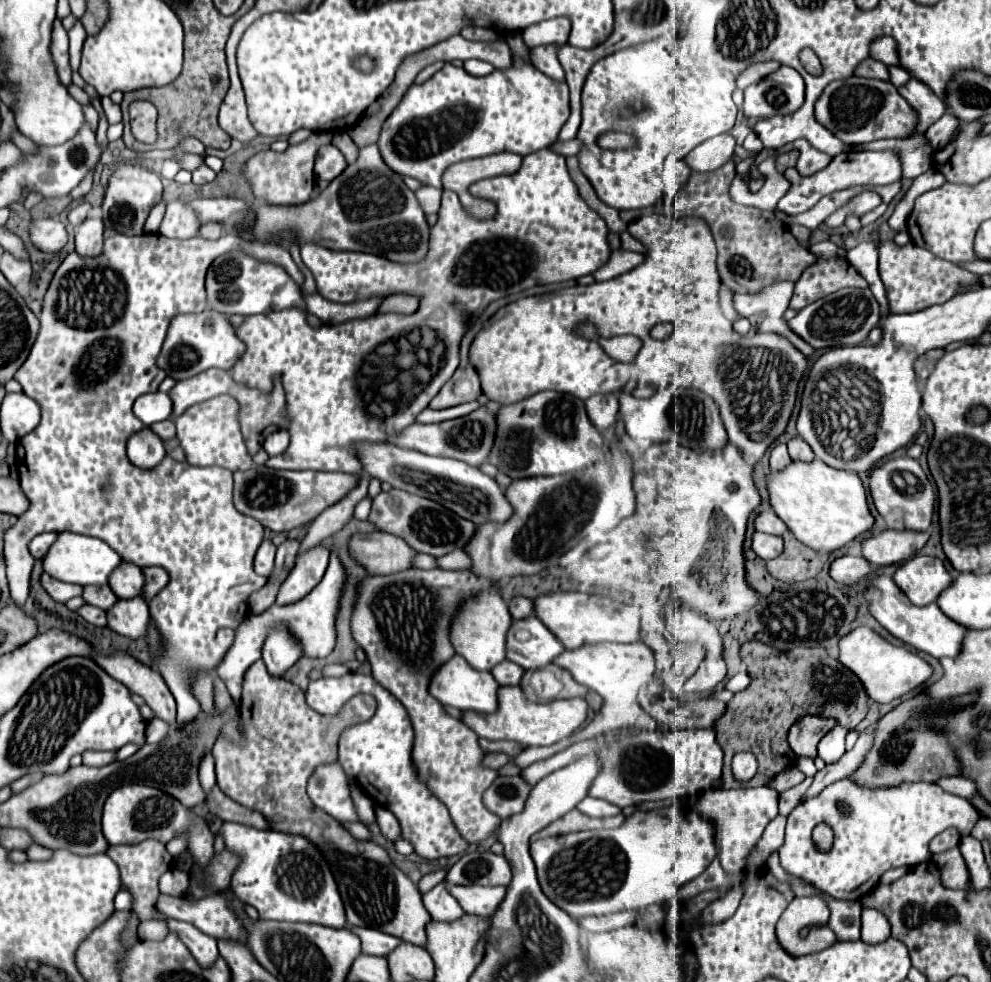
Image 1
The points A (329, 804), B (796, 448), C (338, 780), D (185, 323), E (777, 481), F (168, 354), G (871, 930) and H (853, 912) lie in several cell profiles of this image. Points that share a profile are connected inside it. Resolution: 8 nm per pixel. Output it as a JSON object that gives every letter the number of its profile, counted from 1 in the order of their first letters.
{"A":1,"B":2,"C":1,"D":3,"E":4,"F":3,"G":5,"H":6}

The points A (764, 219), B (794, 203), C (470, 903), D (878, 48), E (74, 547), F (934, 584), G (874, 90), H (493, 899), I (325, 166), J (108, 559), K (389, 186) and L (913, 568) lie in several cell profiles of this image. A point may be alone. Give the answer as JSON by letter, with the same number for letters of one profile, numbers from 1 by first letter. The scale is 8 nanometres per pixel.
{"A":1,"B":2,"C":3,"D":4,"E":5,"F":6,"G":7,"H":3,"I":8,"J":5,"K":9,"L":6}

